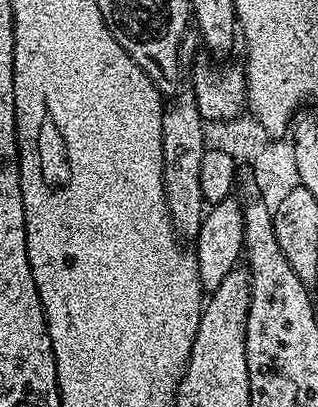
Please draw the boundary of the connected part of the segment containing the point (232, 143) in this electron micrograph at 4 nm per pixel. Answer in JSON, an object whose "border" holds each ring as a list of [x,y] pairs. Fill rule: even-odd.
{"border":[[[243,114],[239,118],[226,121],[205,123],[203,140],[207,149],[224,151],[242,162],[252,160],[251,177],[258,185],[262,200],[273,211],[284,201],[288,193],[300,184],[292,144],[278,138],[270,139],[261,122],[250,114]]]}

